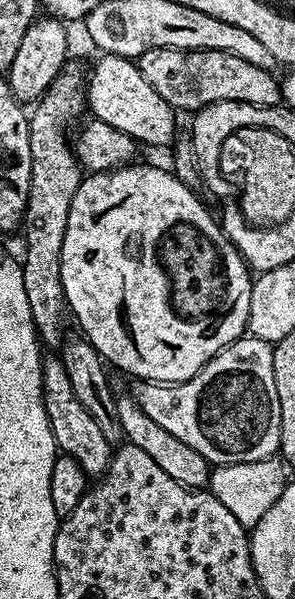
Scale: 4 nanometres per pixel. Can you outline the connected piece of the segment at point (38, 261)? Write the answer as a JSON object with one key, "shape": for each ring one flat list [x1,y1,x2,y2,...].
{"shape":[[74,59,66,60,65,68,62,69,61,73,55,80,51,83,51,87,41,96,41,98,36,102,35,108,37,110,32,110,31,116,29,117,29,138,31,139,31,187,29,188,29,194,27,195,27,207,25,208,25,219,23,222,25,229,25,257,21,261,21,270,23,271,23,287,27,290,27,303,31,306,31,319,33,320,33,325,37,329,37,336,39,338,40,344,44,346,46,350,57,351,62,348,65,343,65,338,67,336,67,330,65,330,65,313,67,317,67,306,65,304,65,292,63,291,63,283,61,282,61,252,63,251,63,235,69,230,69,224,67,223,67,215,71,215,71,199,75,199,75,191,79,191,83,180,83,170,80,161,77,160,77,154,75,152,74,146,71,144,71,137,68,137,65,132,69,129,69,124,76,119,77,116,86,108,86,78,87,73,83,68,81,70,81,65]]}

